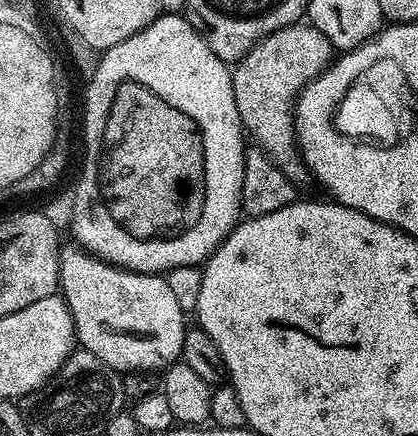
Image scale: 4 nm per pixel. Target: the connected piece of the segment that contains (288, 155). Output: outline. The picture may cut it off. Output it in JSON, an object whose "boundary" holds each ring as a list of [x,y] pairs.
{"boundary":[[[300,21],[265,37],[245,57],[234,64],[231,72],[233,81],[233,97],[237,101],[237,113],[243,122],[244,132],[255,138],[254,146],[264,151],[271,160],[279,166],[292,181],[299,181],[309,168],[300,154],[299,144],[295,135],[295,109],[299,102],[299,95],[317,78],[322,71],[327,70],[333,62],[333,48],[331,42],[315,27]]]}

